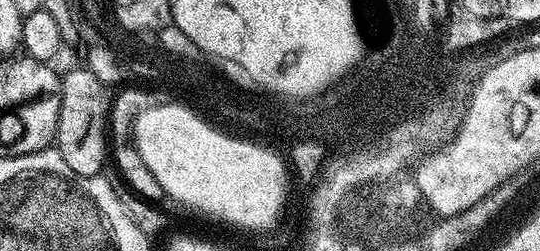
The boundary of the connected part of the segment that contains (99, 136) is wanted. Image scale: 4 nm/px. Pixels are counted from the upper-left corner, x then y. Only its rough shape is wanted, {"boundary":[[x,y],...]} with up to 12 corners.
{"boundary":[[86,66],[61,77],[56,147],[76,174],[108,164],[107,85]]}

